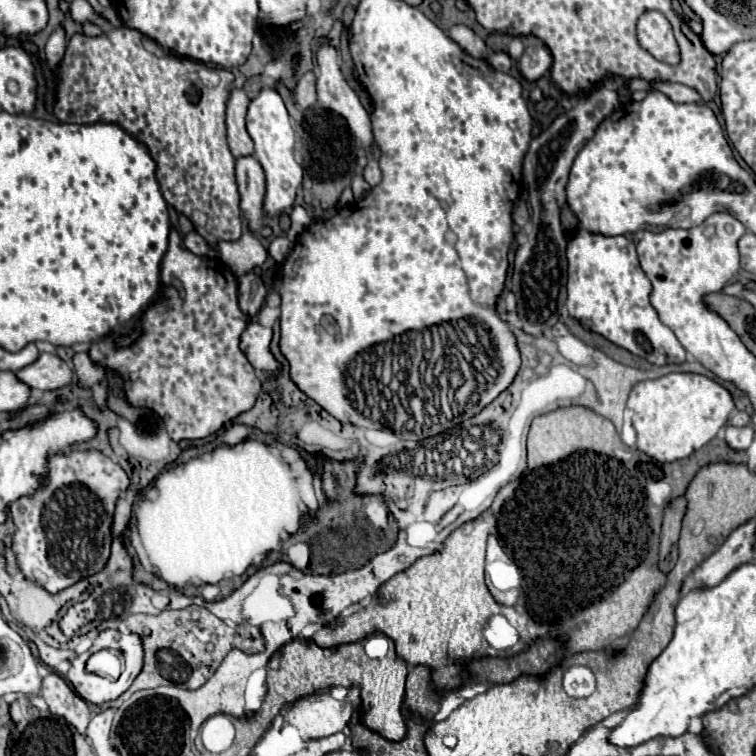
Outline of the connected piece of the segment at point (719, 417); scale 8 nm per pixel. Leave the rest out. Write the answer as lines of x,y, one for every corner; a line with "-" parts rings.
668,373
660,379
650,379
650,381
640,381
634,385
628,397
628,409
632,411
632,425
638,433
638,443
636,447
650,457
654,457
660,463
676,461
688,457
692,451
704,447
708,441
716,437
716,433
726,425
730,411
734,409
732,395
728,393
726,387
716,383
710,377
698,375
698,373

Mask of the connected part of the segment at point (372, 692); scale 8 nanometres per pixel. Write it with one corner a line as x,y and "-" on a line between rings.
294,639
282,645
280,649
280,669
278,671
268,669
266,677
268,691
278,691
278,695
274,695
274,703
266,703
266,723
270,723
286,703
292,703
304,695
334,685
344,685
344,687
360,685
364,725
390,741
400,741
406,735
406,723
402,715
402,703
406,697
406,675
408,675
408,663
396,657
394,645
390,647
388,655
380,661
380,659
370,659
366,655
364,641
322,649
314,643
314,639

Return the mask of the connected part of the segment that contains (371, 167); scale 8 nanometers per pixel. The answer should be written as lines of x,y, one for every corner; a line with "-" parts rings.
372,157
370,161
368,161
368,165
364,167
364,171
362,171
362,177
366,179
366,183
370,185
370,187
374,187
374,185
378,185
380,183
380,179
382,179
382,175
380,175
380,167
378,167
378,161

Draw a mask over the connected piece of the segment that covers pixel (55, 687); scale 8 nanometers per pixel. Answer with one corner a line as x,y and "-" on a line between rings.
48,673
42,681
42,697
48,703
52,715
64,717
70,725
74,725
82,735
90,723
88,719
88,705
80,699
70,685
56,673

